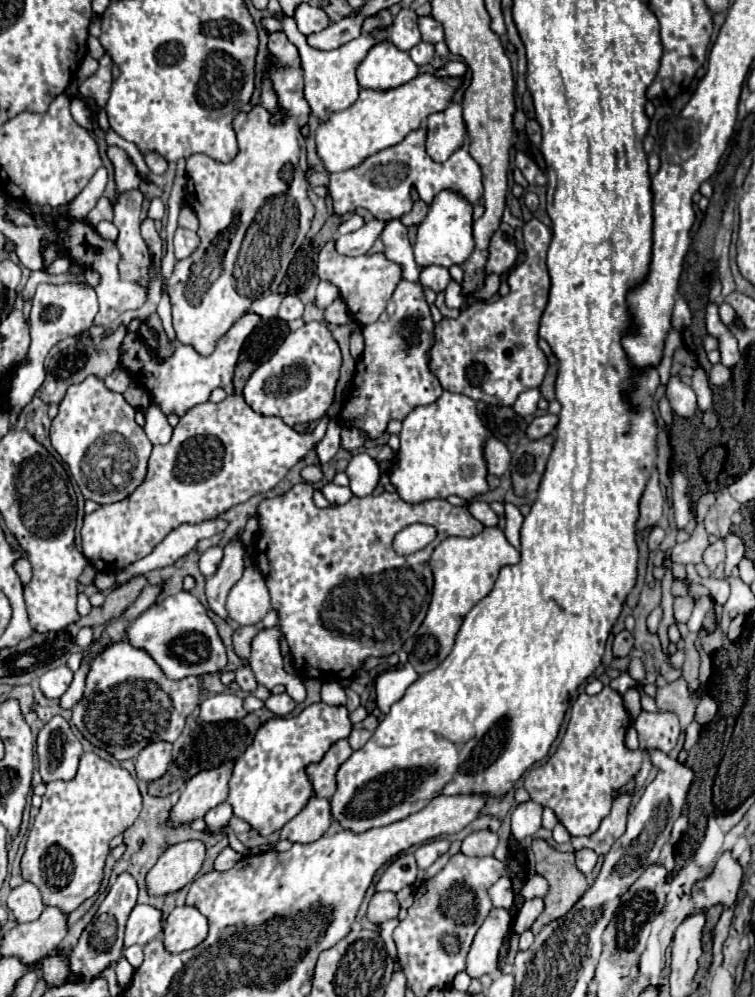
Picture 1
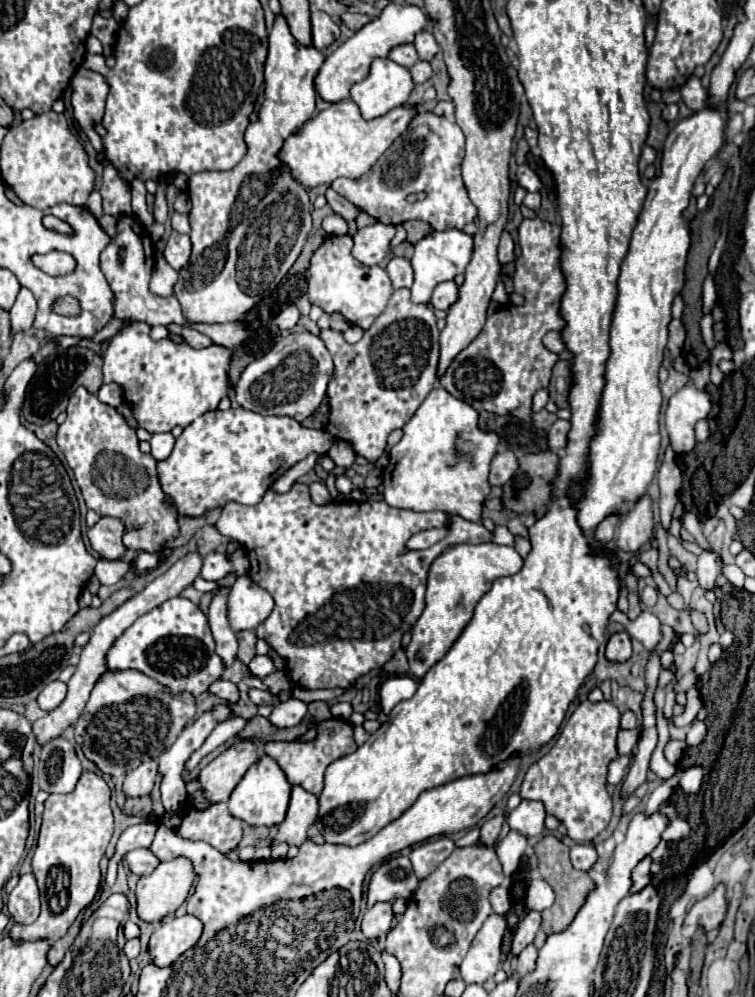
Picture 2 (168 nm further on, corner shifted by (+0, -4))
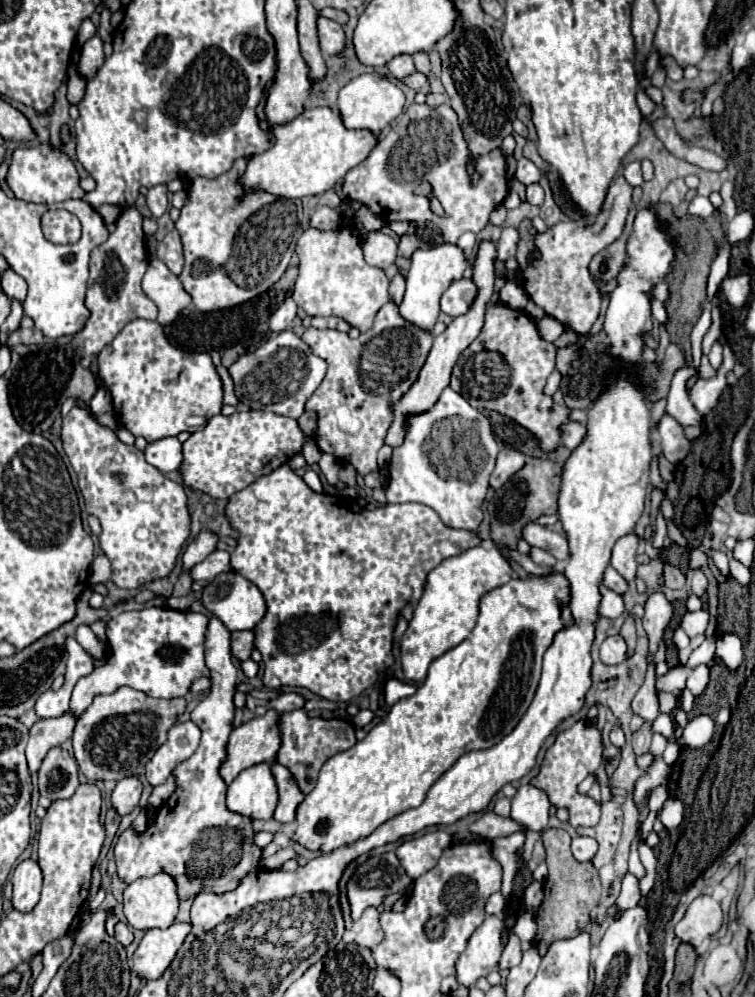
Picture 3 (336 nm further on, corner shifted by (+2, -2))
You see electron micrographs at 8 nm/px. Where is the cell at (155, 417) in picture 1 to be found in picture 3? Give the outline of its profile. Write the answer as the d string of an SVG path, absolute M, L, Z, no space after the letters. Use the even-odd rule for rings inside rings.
M163 438L147 446L145 450L145 460L155 466L159 472L167 474L173 470L179 470L183 462L183 452L181 452L181 442L177 438Z

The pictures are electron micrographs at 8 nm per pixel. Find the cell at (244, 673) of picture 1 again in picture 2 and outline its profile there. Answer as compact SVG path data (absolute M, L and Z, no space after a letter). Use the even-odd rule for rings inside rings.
M251 688L251 690L249 690L249 698L251 698L251 702L255 702L257 706L261 706L261 704L277 704L277 698L275 698L271 692L267 692L267 690Z

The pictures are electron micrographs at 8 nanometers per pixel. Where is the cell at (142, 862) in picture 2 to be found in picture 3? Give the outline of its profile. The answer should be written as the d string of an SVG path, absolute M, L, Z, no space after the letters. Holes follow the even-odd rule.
M217 618L209 620L207 642L205 642L205 662L207 662L207 668L211 670L211 690L209 690L207 698L203 698L191 712L191 720L201 730L201 744L189 760L185 760L173 768L175 790L169 796L169 800L155 812L147 830L143 834L137 834L133 828L127 828L121 832L121 836L115 844L117 876L121 882L131 884L141 876L153 876L153 874L165 872L165 874L173 876L173 880L177 882L179 900L191 900L203 890L213 892L213 894L225 894L229 890L235 890L237 882L245 874L251 874L253 870L259 868L259 858L263 852L263 848L259 848L253 842L253 836L255 836L253 826L251 826L251 832L245 830L247 818L231 812L225 806L227 786L219 774L219 768L221 768L221 762L225 762L225 756L227 756L225 748L229 742L229 734L233 730L233 718L235 718L233 696L235 696L235 686L237 686L237 670L231 662L231 632Z

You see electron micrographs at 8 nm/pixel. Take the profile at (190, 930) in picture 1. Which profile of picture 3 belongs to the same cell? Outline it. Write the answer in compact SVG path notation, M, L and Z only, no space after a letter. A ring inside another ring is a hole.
M173 922L165 930L147 930L133 954L133 972L143 980L161 978L189 932L191 924L185 922Z

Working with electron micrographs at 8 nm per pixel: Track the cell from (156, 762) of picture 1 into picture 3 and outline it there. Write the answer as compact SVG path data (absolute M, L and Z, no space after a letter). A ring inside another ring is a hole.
M133 776L123 778L121 782L117 782L117 786L111 794L111 804L113 804L113 808L117 810L119 816L127 816L139 806L141 790L143 790L141 782L135 780Z

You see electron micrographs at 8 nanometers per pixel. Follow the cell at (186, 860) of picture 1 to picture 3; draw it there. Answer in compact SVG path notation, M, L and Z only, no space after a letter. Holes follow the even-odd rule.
M155 874L131 882L123 892L123 914L137 930L167 928L179 908L177 886L169 874Z

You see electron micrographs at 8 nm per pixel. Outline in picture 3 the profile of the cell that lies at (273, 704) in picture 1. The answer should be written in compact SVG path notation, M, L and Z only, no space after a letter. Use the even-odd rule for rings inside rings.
M293 710L285 712L281 716L281 748L277 752L277 762L287 766L291 774L295 776L299 790L303 794L309 794L317 782L321 766L335 756L337 752L349 750L357 740L355 740L355 728L347 720L333 718L333 720L323 720L323 718L309 718L305 710Z

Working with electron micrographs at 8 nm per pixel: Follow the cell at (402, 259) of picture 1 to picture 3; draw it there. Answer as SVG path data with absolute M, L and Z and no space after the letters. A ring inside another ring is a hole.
M397 274L389 286L389 298L391 298L391 302L395 302L399 306L403 300L403 294L405 294L405 278L401 274Z

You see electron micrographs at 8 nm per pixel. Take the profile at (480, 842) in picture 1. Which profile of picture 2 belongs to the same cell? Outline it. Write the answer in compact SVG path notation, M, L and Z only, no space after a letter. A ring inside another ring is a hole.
M497 816L497 818L487 820L487 822L481 826L481 838L479 838L479 840L481 840L485 846L495 846L497 840L499 840L501 824L503 824L503 816Z

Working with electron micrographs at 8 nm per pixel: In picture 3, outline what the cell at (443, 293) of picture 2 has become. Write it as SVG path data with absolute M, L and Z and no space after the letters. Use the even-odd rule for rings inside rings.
M465 278L455 280L441 296L441 310L451 318L457 318L469 310L475 298L477 298L477 286L473 280Z

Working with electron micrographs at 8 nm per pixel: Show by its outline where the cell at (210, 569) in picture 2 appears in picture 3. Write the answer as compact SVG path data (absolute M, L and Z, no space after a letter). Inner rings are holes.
M215 550L203 562L193 566L189 570L189 574L191 574L193 580L213 580L217 574L229 572L229 570L231 570L231 566L229 566L229 552Z

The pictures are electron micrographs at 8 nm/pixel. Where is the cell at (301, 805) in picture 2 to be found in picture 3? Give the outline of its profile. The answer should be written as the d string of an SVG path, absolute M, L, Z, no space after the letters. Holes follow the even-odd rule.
M273 762L271 764L271 772L273 772L277 788L279 788L279 804L277 804L277 810L275 810L273 818L277 822L289 824L289 822L295 820L295 810L303 802L305 796L299 790L295 778L291 776L291 772L285 766L281 766L279 762Z

